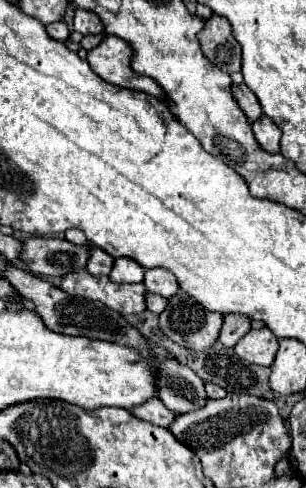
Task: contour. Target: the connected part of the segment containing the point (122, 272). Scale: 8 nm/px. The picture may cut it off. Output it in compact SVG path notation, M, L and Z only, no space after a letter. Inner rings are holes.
M117 258L109 278L113 278L117 284L121 284L121 282L131 284L131 282L143 282L143 274L145 274L145 270L135 260L131 260L131 258Z

